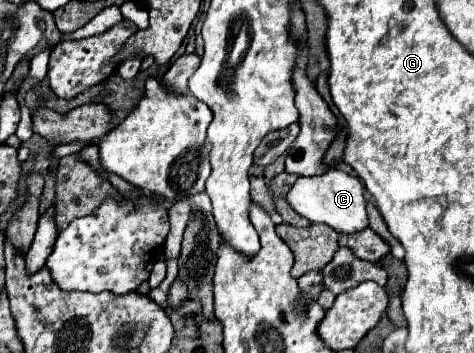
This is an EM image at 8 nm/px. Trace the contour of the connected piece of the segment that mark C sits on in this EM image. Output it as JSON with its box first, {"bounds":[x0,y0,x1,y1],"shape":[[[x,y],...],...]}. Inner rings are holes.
{"bounds":[288,169,368,235],"shape":[[[330,169],[324,175],[298,179],[296,185],[288,193],[288,201],[310,223],[324,223],[332,227],[336,233],[352,235],[368,227],[366,197],[364,197],[362,181],[356,175],[348,175],[338,169]]]}

